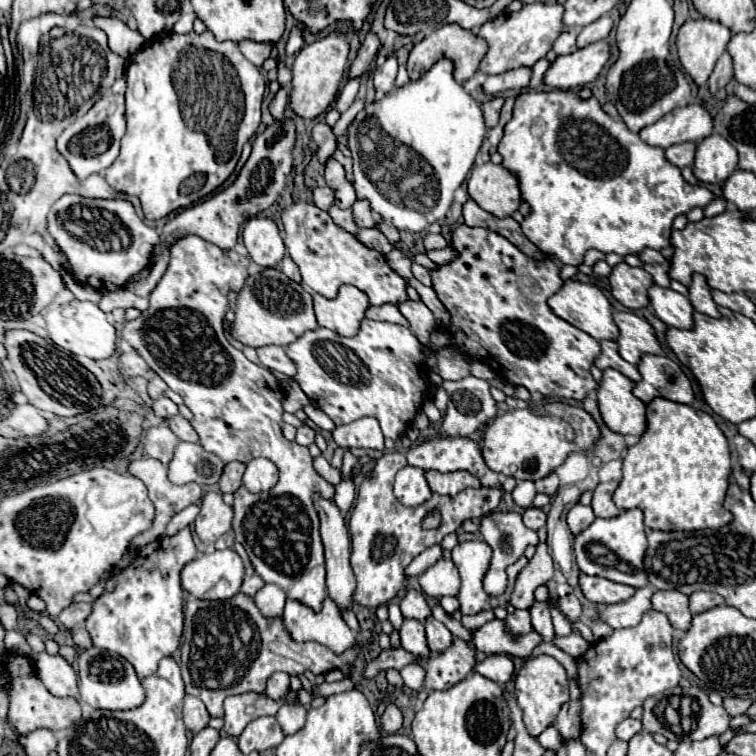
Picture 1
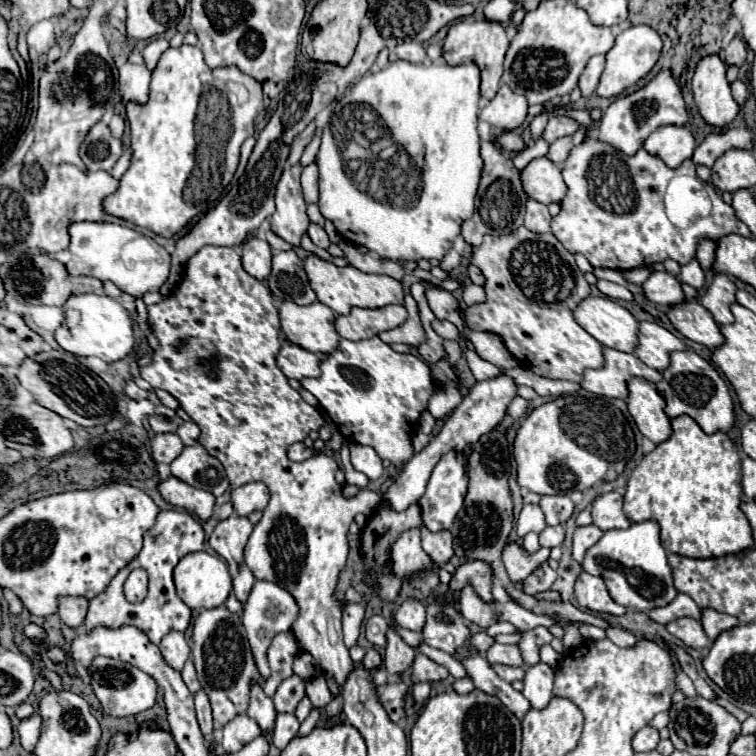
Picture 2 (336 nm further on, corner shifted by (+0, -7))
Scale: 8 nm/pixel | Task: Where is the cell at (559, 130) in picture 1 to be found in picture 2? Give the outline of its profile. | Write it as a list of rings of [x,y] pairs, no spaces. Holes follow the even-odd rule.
[[[590,137],[586,143],[580,143],[578,147],[574,147],[568,161],[564,161],[562,177],[568,185],[568,195],[560,203],[562,205],[560,215],[552,219],[552,233],[570,253],[582,253],[592,263],[592,267],[608,267],[608,269],[620,269],[620,271],[650,267],[652,263],[666,261],[666,259],[674,259],[676,263],[686,265],[688,261],[696,257],[696,247],[702,239],[718,241],[730,233],[750,237],[750,229],[734,215],[732,205],[726,205],[722,199],[718,201],[718,195],[714,199],[714,193],[710,193],[712,213],[708,217],[692,223],[686,229],[676,227],[664,211],[664,193],[666,193],[668,181],[676,175],[696,175],[696,165],[692,163],[692,159],[686,159],[678,169],[670,169],[664,161],[660,161],[658,157],[650,155],[644,149],[628,157],[616,151],[612,145]]]

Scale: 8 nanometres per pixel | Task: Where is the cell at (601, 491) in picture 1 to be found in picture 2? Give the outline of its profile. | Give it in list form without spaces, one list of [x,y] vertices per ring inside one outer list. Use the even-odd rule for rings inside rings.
[[[616,491],[604,493],[592,503],[592,519],[602,531],[628,529],[632,525],[622,511],[622,495]]]

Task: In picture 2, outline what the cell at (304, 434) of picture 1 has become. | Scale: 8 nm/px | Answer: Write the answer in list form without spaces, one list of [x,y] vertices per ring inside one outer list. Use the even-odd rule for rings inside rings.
[[[294,443],[288,447],[288,457],[292,461],[306,461],[312,457],[312,449],[308,449],[304,443]]]

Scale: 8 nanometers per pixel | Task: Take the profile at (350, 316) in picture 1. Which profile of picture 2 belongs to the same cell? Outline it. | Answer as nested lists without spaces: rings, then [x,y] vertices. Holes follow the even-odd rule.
[[[388,305],[382,309],[360,309],[354,307],[348,315],[336,317],[336,331],[340,337],[360,341],[374,337],[382,331],[390,331],[402,325],[406,319],[404,305]]]

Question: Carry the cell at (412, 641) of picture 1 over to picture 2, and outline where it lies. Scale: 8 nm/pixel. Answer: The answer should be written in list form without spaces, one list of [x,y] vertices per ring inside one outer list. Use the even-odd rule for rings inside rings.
[[[408,597],[400,609],[394,615],[394,621],[404,627],[404,629],[412,629],[412,631],[422,631],[424,623],[426,623],[426,609],[424,605],[416,599],[416,597]]]

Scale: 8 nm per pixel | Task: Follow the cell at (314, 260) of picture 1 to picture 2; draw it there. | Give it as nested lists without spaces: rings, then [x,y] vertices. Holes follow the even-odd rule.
[[[310,255],[304,261],[304,267],[306,267],[308,279],[312,283],[312,289],[318,295],[318,301],[324,303],[324,305],[328,305],[338,315],[348,315],[352,307],[380,309],[380,307],[386,307],[386,305],[394,305],[394,303],[402,305],[404,303],[402,283],[396,281],[396,279],[392,279],[392,277],[386,277],[386,275],[368,275],[368,273],[362,273],[362,271],[350,267],[350,265],[336,267],[334,263],[322,261],[316,255]]]

